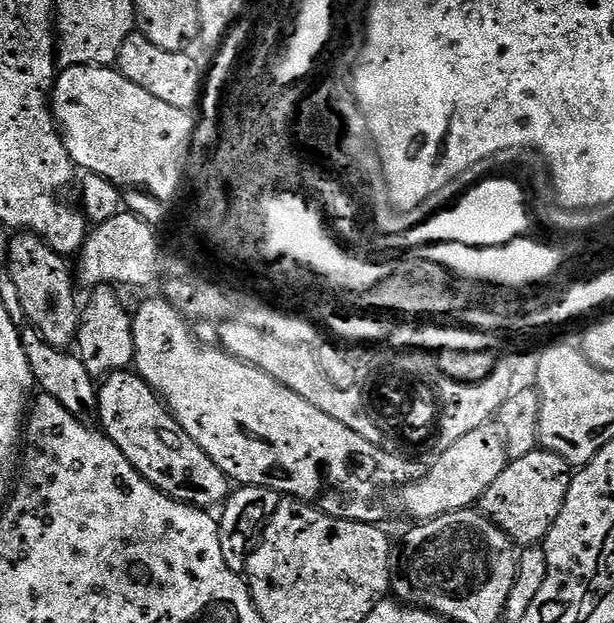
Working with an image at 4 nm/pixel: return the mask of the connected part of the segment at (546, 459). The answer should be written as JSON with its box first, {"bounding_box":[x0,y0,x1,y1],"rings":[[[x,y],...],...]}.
{"bounding_box":[479,450,571,546],"rings":[[[548,450],[523,454],[509,465],[487,486],[479,501],[480,511],[501,525],[518,546],[537,546],[544,541],[565,505],[569,493],[571,465],[564,457]]]}

